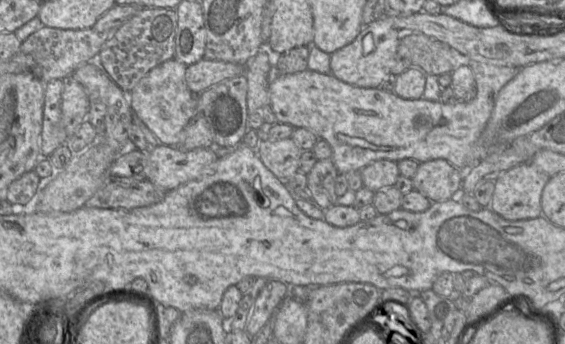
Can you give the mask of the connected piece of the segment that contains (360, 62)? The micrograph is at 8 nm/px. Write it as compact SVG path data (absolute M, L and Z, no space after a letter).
M381 17L363 29L353 42L330 54L331 74L350 85L362 88L378 88L391 74L395 55L399 48L401 32L387 18Z

